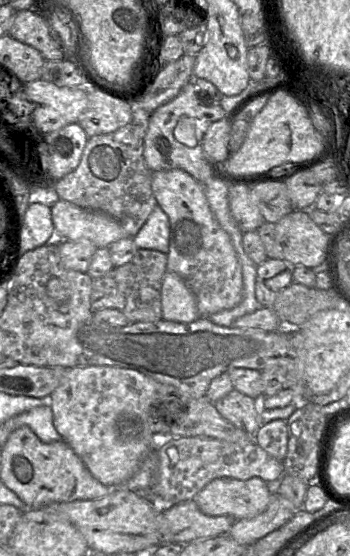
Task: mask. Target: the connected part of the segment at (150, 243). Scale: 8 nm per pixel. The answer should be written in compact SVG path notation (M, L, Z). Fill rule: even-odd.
M158 204L133 239L138 249L169 253L170 222L167 214Z

